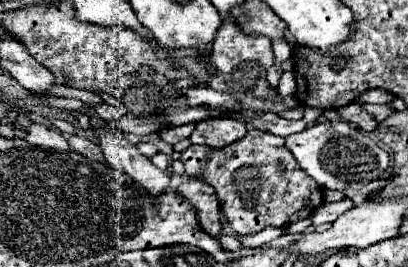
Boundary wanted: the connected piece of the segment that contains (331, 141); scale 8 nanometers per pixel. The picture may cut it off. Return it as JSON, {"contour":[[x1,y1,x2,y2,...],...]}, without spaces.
{"contour":[[324,120,300,134,286,138,286,148,294,154,300,168,312,176,320,188,344,192,348,180,376,180,388,170,390,156,366,132,348,126,342,120]]}

